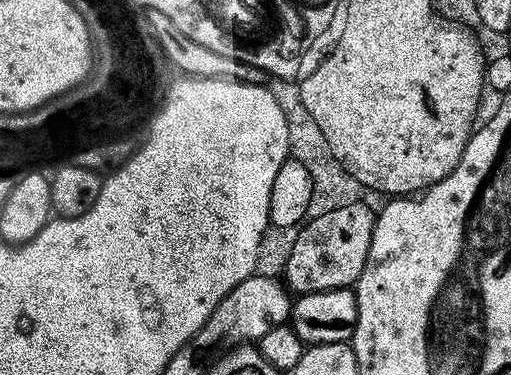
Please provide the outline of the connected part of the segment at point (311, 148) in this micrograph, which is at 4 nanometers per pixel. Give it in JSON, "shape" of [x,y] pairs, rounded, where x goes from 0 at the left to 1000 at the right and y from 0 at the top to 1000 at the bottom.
{"shape":[[[536,205],[526,213],[524,229],[562,312],[566,411],[569,421],[587,429],[603,451],[611,477],[611,517],[603,544],[601,581],[620,584],[636,568],[646,568],[648,560],[706,539],[734,563],[750,555],[755,539],[753,523],[740,507],[708,496],[706,485],[669,445],[661,424],[646,405],[630,344],[622,341],[607,312],[607,301],[599,296],[599,285],[591,280],[581,224],[569,213]]]}

